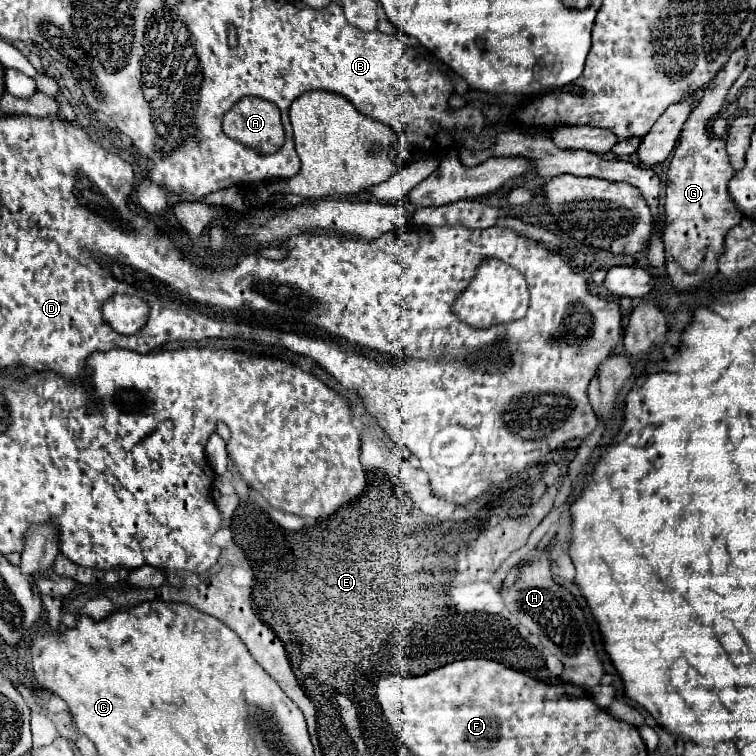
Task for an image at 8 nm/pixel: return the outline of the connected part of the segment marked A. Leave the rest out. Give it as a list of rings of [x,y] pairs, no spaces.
[[[258,97],[240,99],[224,115],[224,133],[260,153],[276,153],[284,143],[278,107]]]

